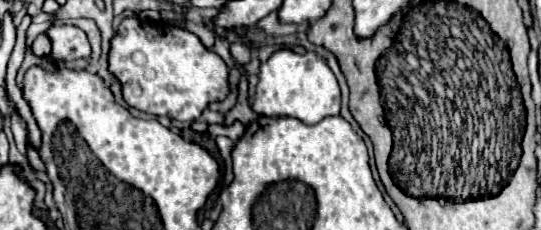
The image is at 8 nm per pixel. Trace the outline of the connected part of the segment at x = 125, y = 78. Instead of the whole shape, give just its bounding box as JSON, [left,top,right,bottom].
[109,16,229,122]

